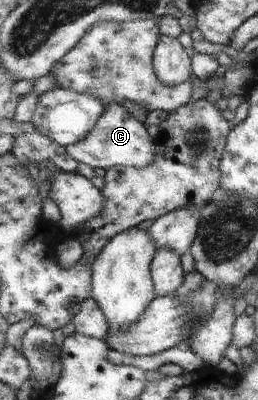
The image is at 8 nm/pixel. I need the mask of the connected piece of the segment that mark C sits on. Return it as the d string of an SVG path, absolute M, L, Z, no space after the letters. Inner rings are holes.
M110 104L106 111L96 121L96 127L86 133L86 139L67 147L67 152L80 163L85 163L93 169L96 167L109 170L114 166L148 167L159 149L158 140L152 139L147 127L144 127L134 114L122 104Z

